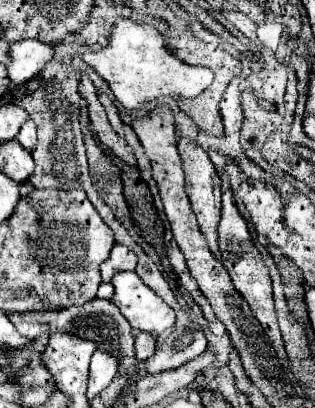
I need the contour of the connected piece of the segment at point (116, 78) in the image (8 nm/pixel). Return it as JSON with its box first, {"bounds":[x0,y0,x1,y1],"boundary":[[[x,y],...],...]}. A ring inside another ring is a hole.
{"bounds":[84,16,212,108],"boundary":[[[120,16],[108,38],[108,44],[100,50],[86,50],[84,62],[92,66],[110,86],[112,94],[122,102],[124,108],[144,108],[148,102],[162,98],[162,96],[184,96],[194,98],[204,92],[212,84],[212,72],[208,68],[190,66],[174,56],[168,48],[166,38],[154,24],[134,22],[132,18]]]}

